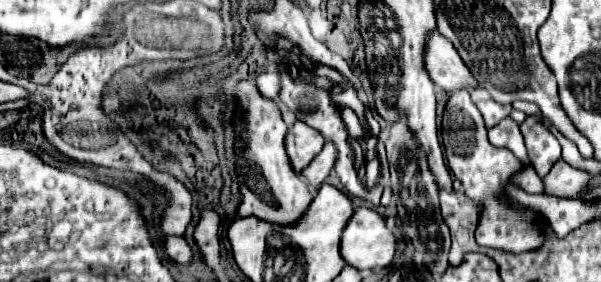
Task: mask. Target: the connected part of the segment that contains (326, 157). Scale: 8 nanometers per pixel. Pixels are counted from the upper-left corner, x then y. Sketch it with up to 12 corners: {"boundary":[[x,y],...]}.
{"boundary":[[328,141],[320,155],[302,171],[312,187],[320,187],[330,175],[336,153]]}

